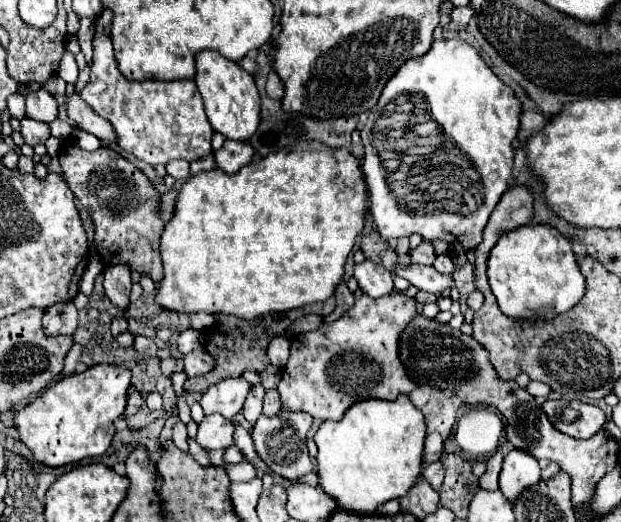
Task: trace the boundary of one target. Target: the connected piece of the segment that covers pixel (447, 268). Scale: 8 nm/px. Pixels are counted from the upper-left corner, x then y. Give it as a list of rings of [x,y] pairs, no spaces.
[[[441,254],[441,256],[437,256],[437,260],[435,260],[435,270],[439,270],[441,274],[445,274],[445,276],[451,276],[453,272],[455,272],[455,266],[453,266],[453,262],[451,262],[451,258],[447,256],[447,254]]]

